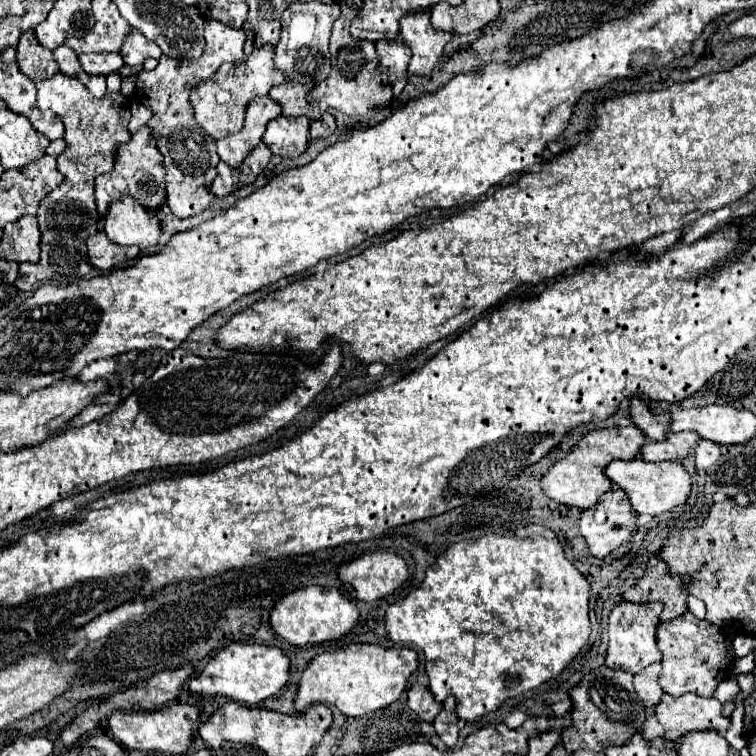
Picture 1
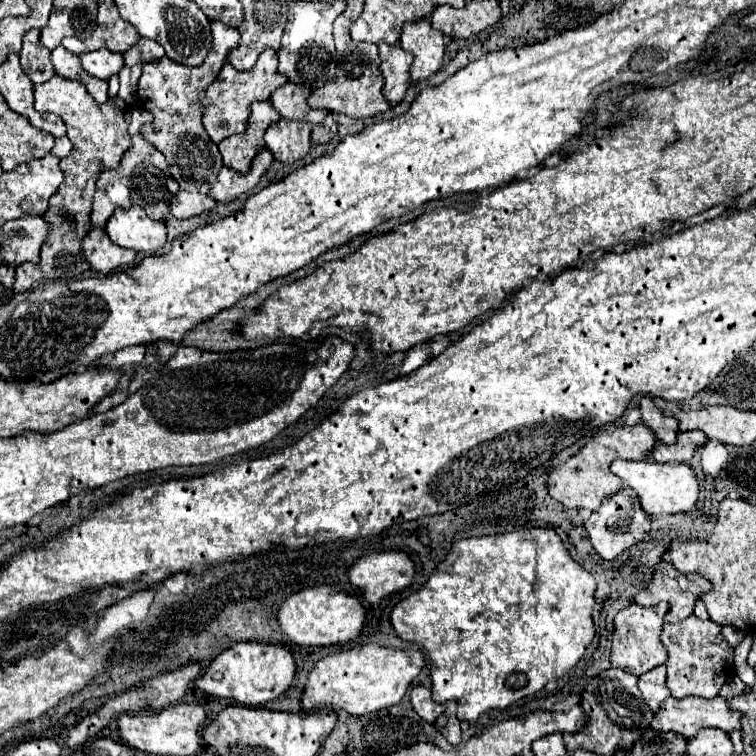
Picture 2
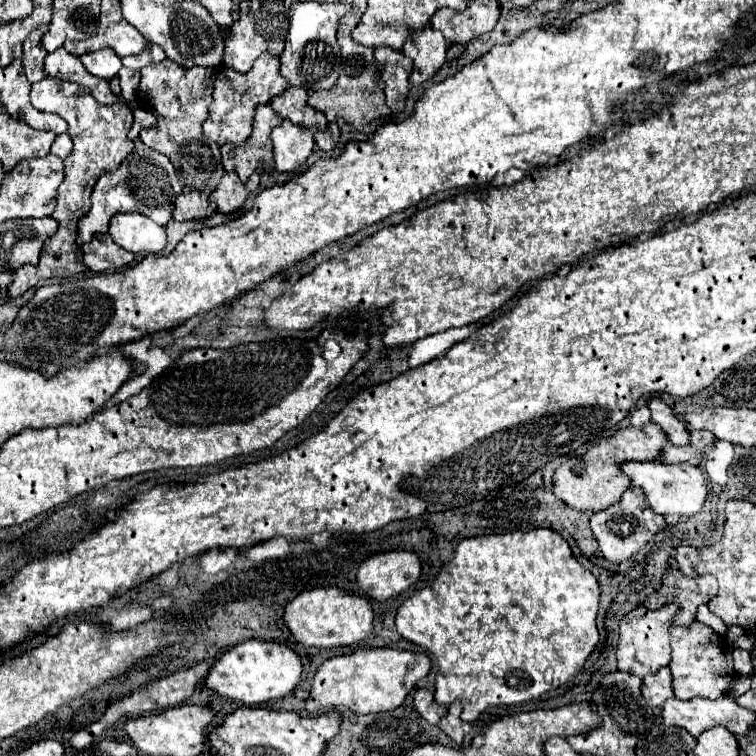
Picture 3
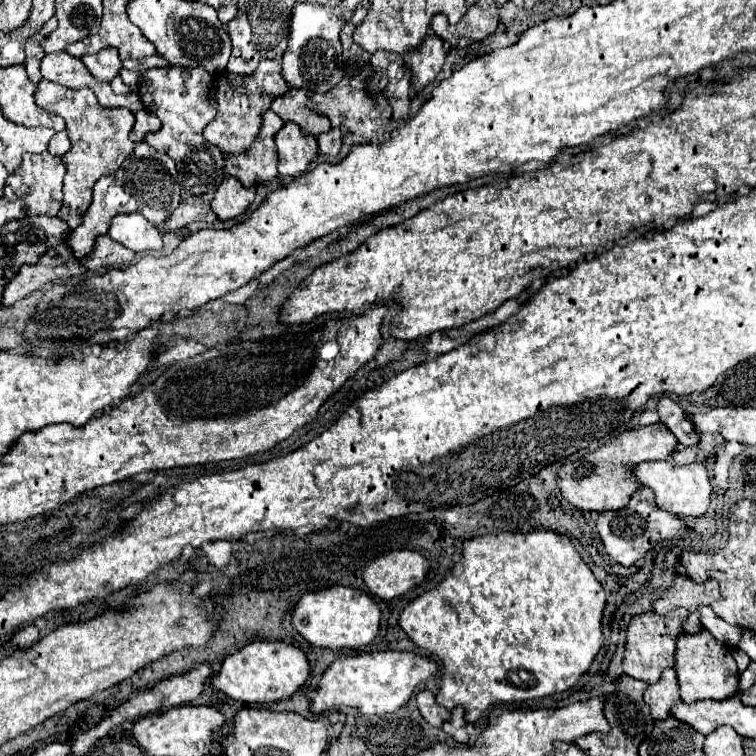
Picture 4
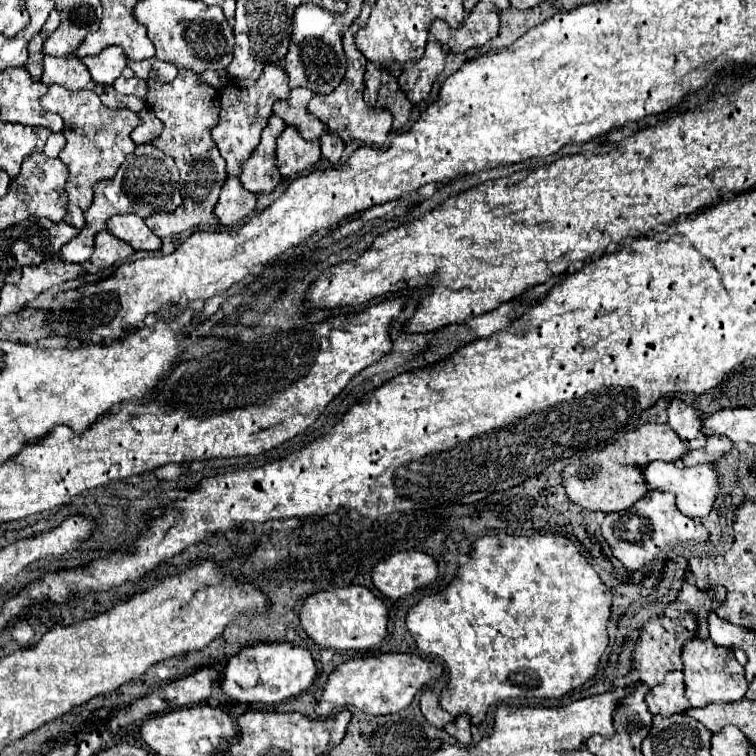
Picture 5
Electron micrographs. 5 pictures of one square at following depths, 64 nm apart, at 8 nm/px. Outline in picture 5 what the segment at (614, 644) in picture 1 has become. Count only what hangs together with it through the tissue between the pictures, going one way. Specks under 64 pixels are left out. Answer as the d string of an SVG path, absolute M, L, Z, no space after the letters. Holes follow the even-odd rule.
M684 616L684 618L650 618L648 622L644 622L640 626L640 638L634 644L634 654L630 658L632 670L638 672L640 680L646 682L650 688L660 684L660 680L664 680L664 676L672 670L682 670L682 660L680 660L680 648L686 640L690 640L694 636L698 622L694 616Z

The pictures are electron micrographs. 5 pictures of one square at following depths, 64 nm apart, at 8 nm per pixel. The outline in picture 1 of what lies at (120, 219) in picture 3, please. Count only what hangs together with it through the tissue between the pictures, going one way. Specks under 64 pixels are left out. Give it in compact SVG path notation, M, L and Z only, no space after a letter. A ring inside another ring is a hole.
M130 196L110 204L108 216L104 216L104 232L112 242L122 246L138 246L140 250L156 246L162 234L160 222L148 216L146 208Z

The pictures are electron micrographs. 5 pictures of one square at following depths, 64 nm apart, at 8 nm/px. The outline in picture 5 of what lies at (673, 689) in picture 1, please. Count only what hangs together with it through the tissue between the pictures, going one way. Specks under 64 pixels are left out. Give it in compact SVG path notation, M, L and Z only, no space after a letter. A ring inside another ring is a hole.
M692 638L692 640L684 642L682 664L684 664L682 674L684 674L684 688L686 688L684 696L688 698L690 706L702 708L710 702L742 700L748 690L748 682L744 678L744 668L736 662L732 650L724 648L724 646L716 646L710 638L706 638L706 640Z

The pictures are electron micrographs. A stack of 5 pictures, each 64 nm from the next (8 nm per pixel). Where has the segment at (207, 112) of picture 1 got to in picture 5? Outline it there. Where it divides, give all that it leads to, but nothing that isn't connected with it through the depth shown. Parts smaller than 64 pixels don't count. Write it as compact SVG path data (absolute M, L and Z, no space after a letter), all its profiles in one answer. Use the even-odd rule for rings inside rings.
M266 64L264 72L260 74L258 80L236 80L232 78L226 86L224 92L220 92L220 120L216 128L212 128L212 138L226 160L226 172L232 178L240 176L240 164L252 154L252 150L260 142L260 134L264 126L268 124L268 116L272 114L272 104L280 98L286 98L290 92L288 86L288 74L276 66L276 64Z

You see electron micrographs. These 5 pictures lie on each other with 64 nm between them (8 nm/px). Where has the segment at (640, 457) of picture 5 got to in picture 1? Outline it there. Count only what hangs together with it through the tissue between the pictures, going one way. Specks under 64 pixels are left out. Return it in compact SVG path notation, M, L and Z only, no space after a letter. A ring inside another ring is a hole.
M636 426L590 430L562 460L554 462L548 468L548 472L540 480L540 488L548 498L552 498L558 504L574 506L580 510L592 508L600 500L600 496L612 488L612 482L604 474L604 468L612 462L612 456L620 460L632 460L638 456L644 444L646 438Z

